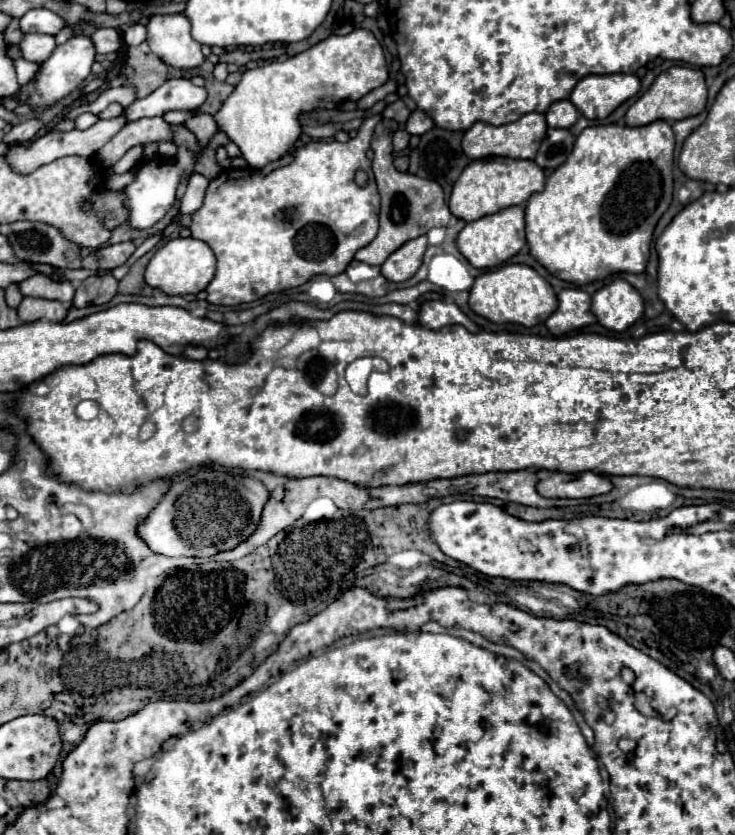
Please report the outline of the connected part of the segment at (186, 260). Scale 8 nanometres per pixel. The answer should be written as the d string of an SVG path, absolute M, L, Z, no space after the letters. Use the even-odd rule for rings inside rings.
M175 238L155 252L145 270L145 282L151 288L165 292L167 296L185 296L205 290L207 284L213 280L213 274L215 274L215 256L205 242L195 238Z

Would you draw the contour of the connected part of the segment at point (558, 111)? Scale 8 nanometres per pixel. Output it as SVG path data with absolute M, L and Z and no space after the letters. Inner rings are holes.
M559 100L549 106L549 110L545 112L545 118L549 128L571 128L579 118L579 112L569 100Z

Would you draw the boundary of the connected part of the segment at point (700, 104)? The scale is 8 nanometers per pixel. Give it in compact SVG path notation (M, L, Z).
M673 66L665 72L661 72L651 88L639 96L627 110L625 114L625 124L627 126L645 126L655 120L665 120L665 122L677 122L689 116L697 116L705 110L707 106L707 86L705 86L705 76L701 70L695 68L685 68L685 66Z

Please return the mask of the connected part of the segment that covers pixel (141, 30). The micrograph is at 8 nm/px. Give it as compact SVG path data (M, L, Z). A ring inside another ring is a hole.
M137 22L123 30L123 42L125 42L125 46L139 46L145 40L145 34L147 34L145 26Z

